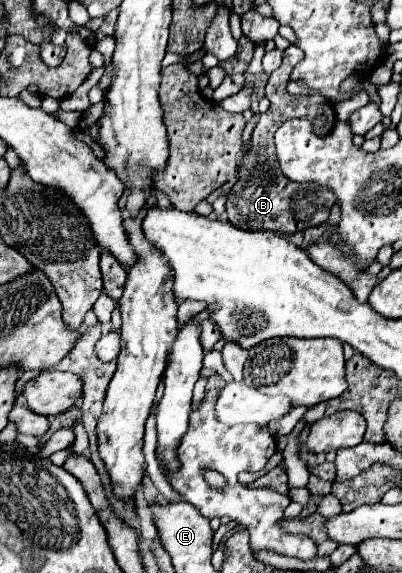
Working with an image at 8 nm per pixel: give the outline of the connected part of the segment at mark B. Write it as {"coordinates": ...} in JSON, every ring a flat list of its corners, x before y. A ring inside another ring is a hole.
{"coordinates":[[290,46,284,50,284,60,274,74,270,74,266,84,266,98,270,100,268,112,264,112,252,132,250,148,242,156,238,180,232,186,228,198,226,198,226,212,228,222,232,222,238,228,246,230,272,230,278,234,294,234,304,228,318,226,328,220,330,208,334,206,336,198,330,194,330,190,322,190,318,186,302,186,292,180,288,180,276,160,274,154,274,132,292,118,308,118,314,128,322,128,322,136,330,134,336,124,336,114,332,108,332,102,322,96,292,96,288,94,286,86,290,80,292,68,302,60,302,50,298,46],[318,192,318,194,316,194]]}

